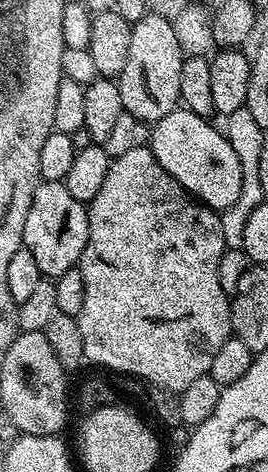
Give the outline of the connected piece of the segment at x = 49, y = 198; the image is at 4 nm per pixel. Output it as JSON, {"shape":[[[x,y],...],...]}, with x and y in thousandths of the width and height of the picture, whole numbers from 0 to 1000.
{"shape":[[[149,381],[123,413],[123,430],[108,439],[108,456],[93,464],[86,525],[108,532],[108,540],[123,540],[164,589],[201,591],[243,574],[284,568],[328,506],[325,434],[272,422],[235,386]]]}

